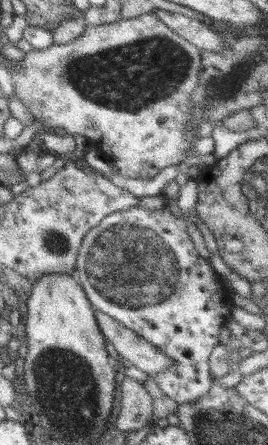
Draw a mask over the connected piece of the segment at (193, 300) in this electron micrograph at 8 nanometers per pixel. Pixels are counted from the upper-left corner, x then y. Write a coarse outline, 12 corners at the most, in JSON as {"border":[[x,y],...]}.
{"border":[[167,207],[108,215],[76,277],[175,361],[180,405],[215,382],[236,307]]}

